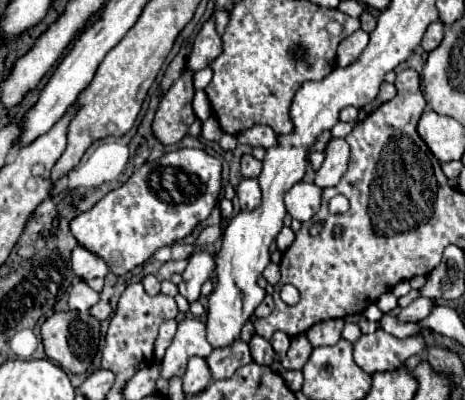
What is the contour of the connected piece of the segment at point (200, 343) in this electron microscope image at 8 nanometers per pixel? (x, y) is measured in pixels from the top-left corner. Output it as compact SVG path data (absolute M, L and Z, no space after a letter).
M195 317L183 319L177 327L173 343L165 351L165 357L161 363L161 377L165 377L165 379L171 379L173 375L183 377L191 355L205 353L205 357L207 357L211 351L213 351L213 347L207 341L205 323Z

